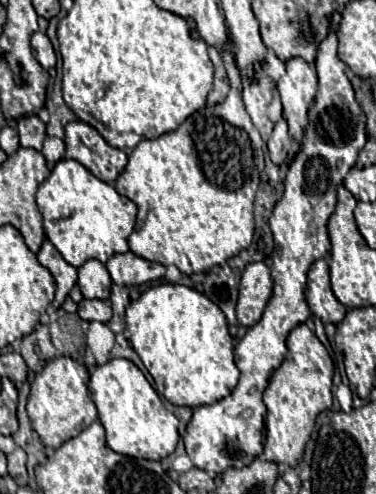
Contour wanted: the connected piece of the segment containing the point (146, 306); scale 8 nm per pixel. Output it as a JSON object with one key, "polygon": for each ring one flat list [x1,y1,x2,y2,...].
{"polygon":[[162,284,146,290,138,300,134,300,126,310,126,328,130,330,130,344,140,356,142,364,154,378,156,390,170,400,174,406,198,408,204,404,214,404,228,396,238,384,238,368,234,364,232,336,228,334,228,322,222,310,210,302,204,294,178,284]]}

